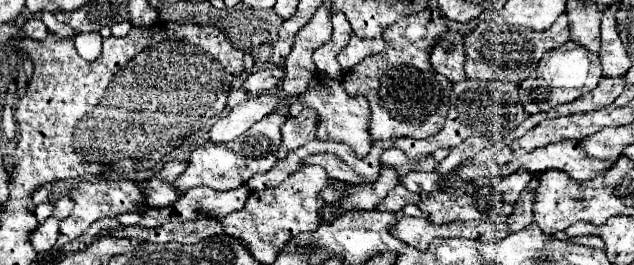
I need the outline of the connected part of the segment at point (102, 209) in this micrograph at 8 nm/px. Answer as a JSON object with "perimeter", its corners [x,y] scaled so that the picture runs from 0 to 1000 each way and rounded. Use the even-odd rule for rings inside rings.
{"perimeter":[[[129,679],[120,709],[107,717],[107,740],[117,755],[117,792],[107,823],[101,823],[95,838],[95,875],[107,891],[107,906],[120,906],[123,891],[129,891],[139,853],[151,830],[161,823],[183,823],[196,800],[215,800],[221,785],[221,702],[215,687],[205,679],[161,679],[161,687],[139,687]]]}

